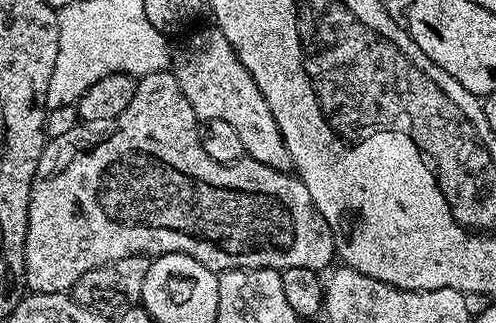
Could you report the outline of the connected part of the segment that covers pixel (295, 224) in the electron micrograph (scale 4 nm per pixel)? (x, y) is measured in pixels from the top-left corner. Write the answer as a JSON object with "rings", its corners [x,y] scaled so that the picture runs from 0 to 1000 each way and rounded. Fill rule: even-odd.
{"rings":[[[345,217],[313,223],[300,235],[280,238],[274,288],[262,307],[260,334],[250,350],[222,375],[181,375],[155,381],[155,396],[137,396],[123,421],[107,418],[89,452],[89,474],[77,502],[73,548],[60,588],[60,638],[56,641],[56,709],[48,749],[48,876],[58,907],[111,904],[143,907],[145,889],[181,836],[206,824],[238,799],[264,793],[294,793],[313,799],[333,793],[345,780],[365,780],[391,811],[407,811],[431,845],[462,842],[474,830],[552,830],[571,836],[609,824],[653,836],[667,811],[669,793],[679,789],[677,740],[649,663],[633,638],[625,613],[625,588],[605,557],[603,545],[587,529],[565,533],[558,520],[536,514],[518,495],[488,492],[476,508],[431,502],[415,464],[407,464],[403,437],[403,384],[399,362],[383,328],[375,291],[367,291],[367,266],[359,266],[355,226]]]}

